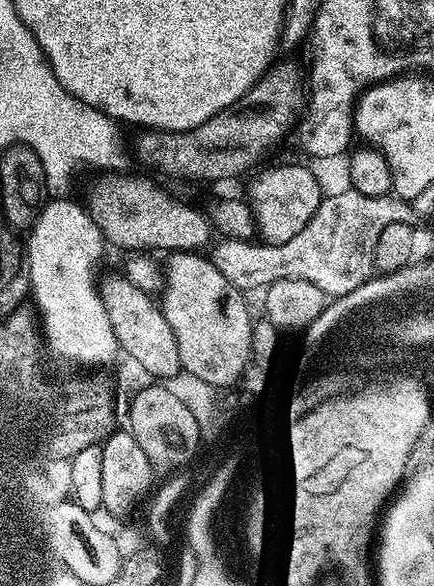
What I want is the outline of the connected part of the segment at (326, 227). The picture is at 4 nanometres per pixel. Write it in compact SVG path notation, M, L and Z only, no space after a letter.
M345 187L342 193L322 196L321 205L307 227L287 239L287 243L252 245L254 242L249 239L227 237L212 246L211 260L223 277L228 278L228 283L235 283L240 291L261 291L279 279L303 279L315 283L334 299L355 291L374 276L376 243L391 223L413 223L418 217L412 204L396 195L372 197Z

